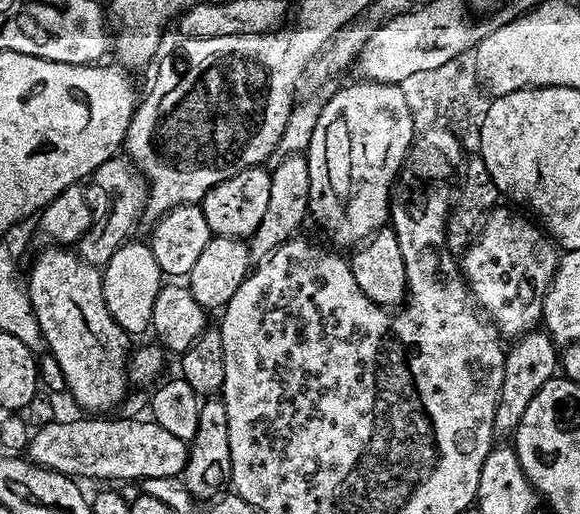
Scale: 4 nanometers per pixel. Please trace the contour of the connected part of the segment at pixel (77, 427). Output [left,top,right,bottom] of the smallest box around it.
[26,418,189,480]

